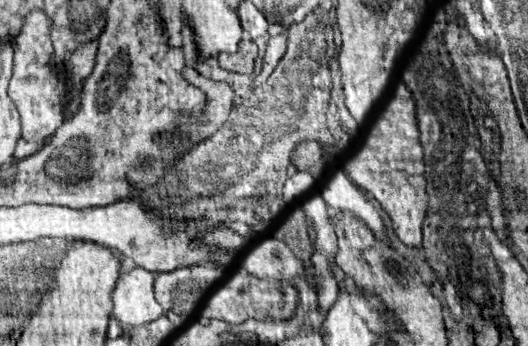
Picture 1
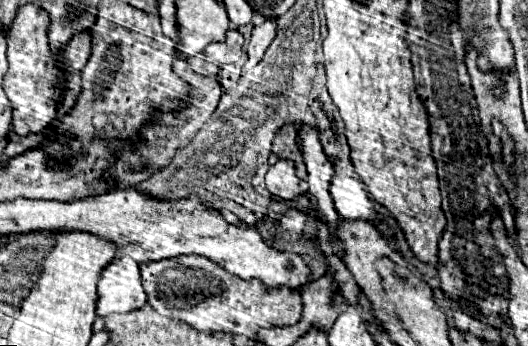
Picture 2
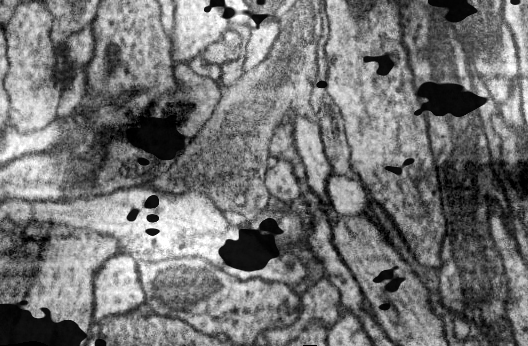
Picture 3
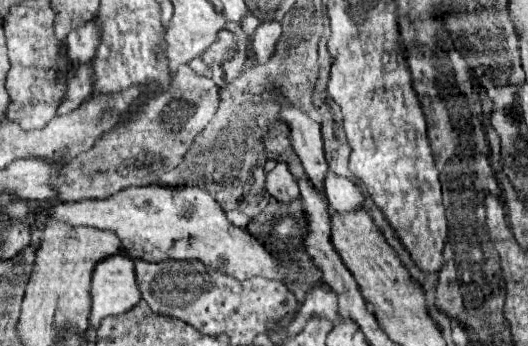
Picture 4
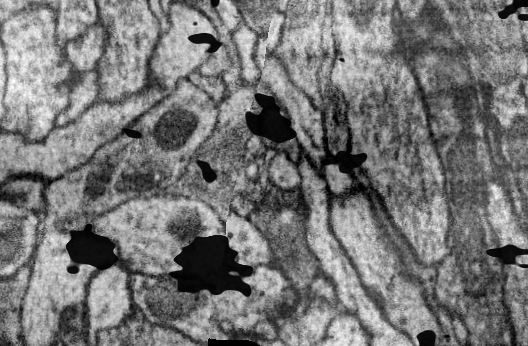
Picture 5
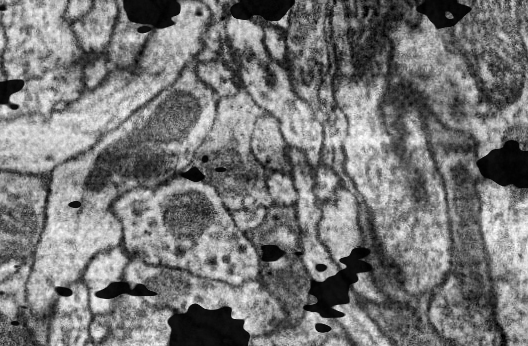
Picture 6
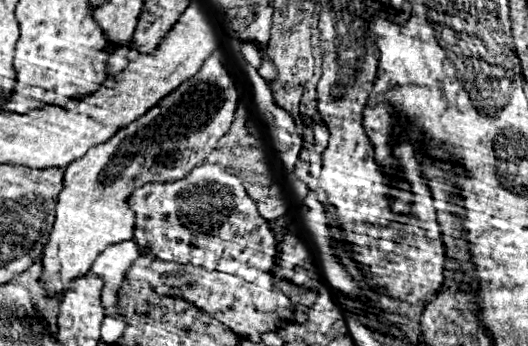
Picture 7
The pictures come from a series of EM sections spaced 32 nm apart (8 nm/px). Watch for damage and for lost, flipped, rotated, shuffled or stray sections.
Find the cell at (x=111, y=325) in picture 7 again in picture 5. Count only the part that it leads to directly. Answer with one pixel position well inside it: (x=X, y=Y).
(x=109, y=303)

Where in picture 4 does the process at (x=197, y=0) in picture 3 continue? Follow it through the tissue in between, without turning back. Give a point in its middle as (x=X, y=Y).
(x=194, y=26)

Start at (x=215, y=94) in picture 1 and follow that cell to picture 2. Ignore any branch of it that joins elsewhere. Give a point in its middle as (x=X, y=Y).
(x=181, y=119)

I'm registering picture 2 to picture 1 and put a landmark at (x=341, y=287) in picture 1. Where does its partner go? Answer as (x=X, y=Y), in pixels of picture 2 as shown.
(x=350, y=294)

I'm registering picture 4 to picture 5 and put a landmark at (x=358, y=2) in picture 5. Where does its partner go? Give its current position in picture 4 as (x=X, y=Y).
(x=356, y=15)

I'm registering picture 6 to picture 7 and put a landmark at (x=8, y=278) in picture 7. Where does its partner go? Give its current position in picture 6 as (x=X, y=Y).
(x=0, y=282)

